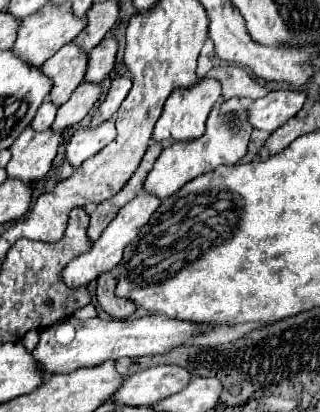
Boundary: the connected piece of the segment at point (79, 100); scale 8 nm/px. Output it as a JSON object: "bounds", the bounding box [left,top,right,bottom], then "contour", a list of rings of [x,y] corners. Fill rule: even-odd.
{"bounds":[51,82,101,132],"contour":[[[81,82],[75,88],[73,96],[57,110],[57,116],[51,124],[51,132],[63,132],[65,128],[81,122],[87,116],[87,112],[93,108],[99,94],[101,94],[101,88],[97,84]]]}

